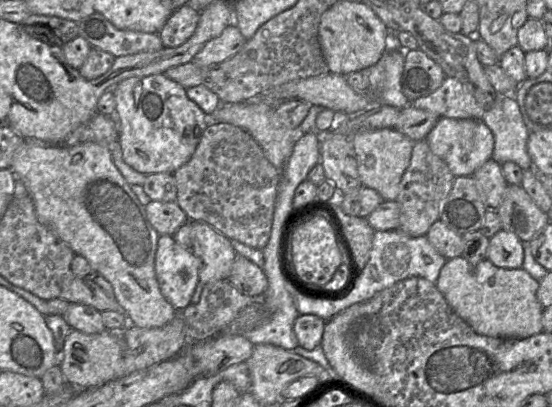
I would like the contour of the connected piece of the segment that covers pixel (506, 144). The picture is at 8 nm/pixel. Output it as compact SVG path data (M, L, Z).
M497 93L482 121L494 136L493 160L499 164L514 162L523 170L531 168L532 160L527 150L530 132L523 121L515 93Z

